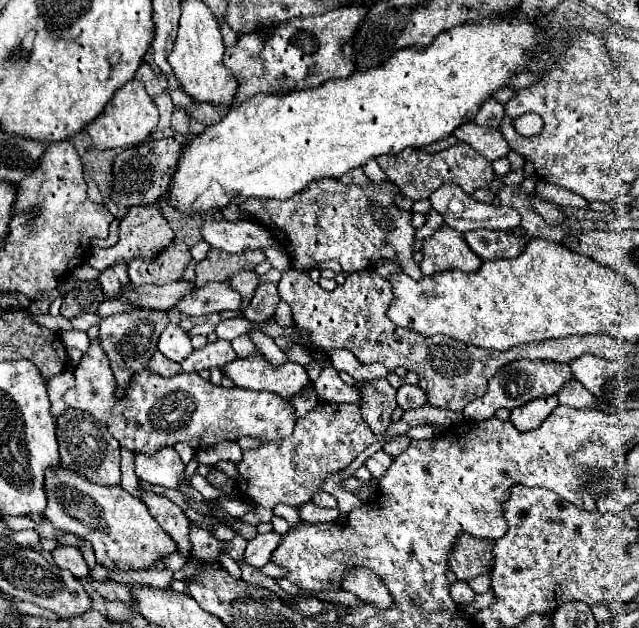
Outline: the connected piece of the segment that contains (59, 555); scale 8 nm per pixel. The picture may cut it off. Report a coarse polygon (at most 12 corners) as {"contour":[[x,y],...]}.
{"contour":[[74,546],[52,550],[54,564],[76,578],[90,574],[88,564]]}

